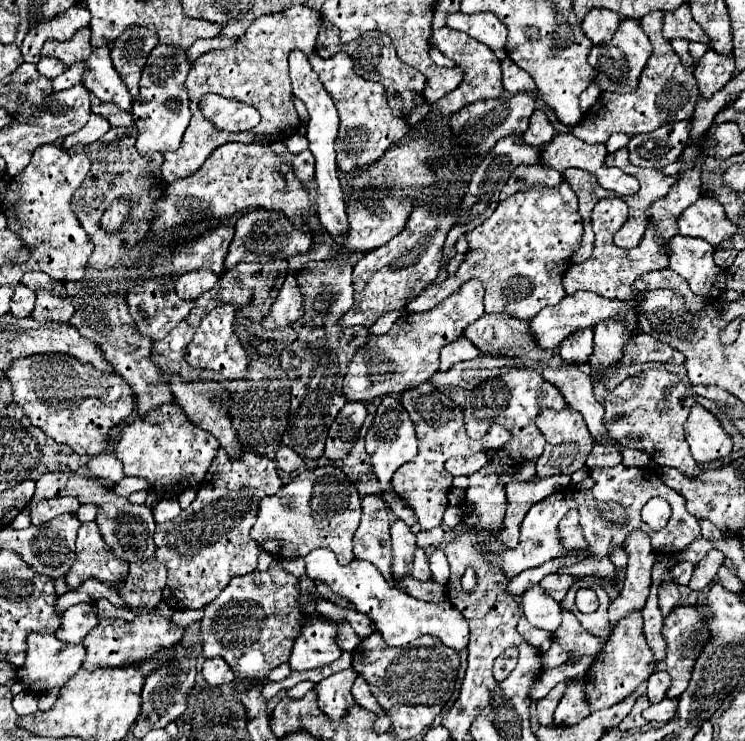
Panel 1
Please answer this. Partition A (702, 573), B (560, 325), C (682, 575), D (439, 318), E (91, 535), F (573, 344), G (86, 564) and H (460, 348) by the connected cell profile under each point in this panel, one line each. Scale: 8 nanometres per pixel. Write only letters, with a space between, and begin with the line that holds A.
A
B
C
D
E G
F
H

